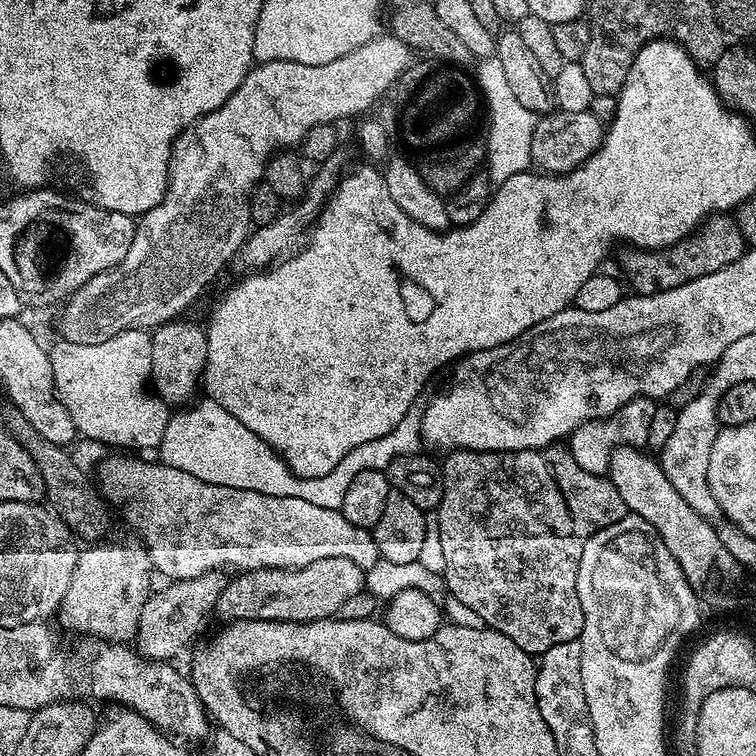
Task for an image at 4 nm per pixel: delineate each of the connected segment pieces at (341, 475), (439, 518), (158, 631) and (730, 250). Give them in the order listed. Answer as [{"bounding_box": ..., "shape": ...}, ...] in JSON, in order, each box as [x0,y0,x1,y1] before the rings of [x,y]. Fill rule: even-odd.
[{"bounding_box":[158,398,424,510],"shape":[[[211,398],[203,399],[197,399],[191,406],[171,413],[165,437],[162,438],[158,449],[159,459],[163,463],[186,474],[194,474],[194,478],[202,478],[202,482],[230,486],[238,490],[254,490],[258,494],[302,498],[323,508],[339,510],[342,498],[346,498],[350,482],[354,482],[358,474],[365,473],[366,470],[384,472],[394,458],[417,455],[421,451],[420,446],[423,447],[424,444],[420,419],[411,412],[402,422],[398,422],[398,426],[389,434],[350,450],[350,453],[334,466],[334,470],[330,470],[330,474],[322,478],[303,480],[301,476],[292,475],[280,453],[275,452],[266,442],[262,442],[258,434],[246,430],[246,426],[242,426],[242,422],[234,418],[234,414],[218,406],[218,402]]]},{"bounding_box":[434,446,629,658],"shape":[[[553,446],[550,448],[535,448],[534,450],[522,450],[521,452],[466,452],[463,450],[451,451],[445,460],[442,460],[442,471],[444,473],[444,493],[442,494],[442,502],[438,511],[435,513],[436,524],[434,520],[434,528],[440,531],[440,556],[444,559],[444,570],[442,569],[443,583],[446,585],[447,591],[452,591],[452,596],[464,608],[469,608],[475,619],[479,621],[485,628],[492,628],[498,634],[506,634],[506,638],[510,638],[510,642],[514,642],[514,646],[522,646],[522,650],[526,650],[529,656],[539,658],[543,656],[546,650],[550,650],[550,646],[558,646],[558,642],[570,642],[571,640],[579,640],[582,634],[582,626],[584,625],[584,615],[582,614],[582,602],[578,598],[578,586],[576,579],[578,578],[578,570],[580,569],[580,559],[582,558],[582,550],[586,546],[586,542],[595,532],[600,531],[601,528],[609,528],[614,526],[623,516],[629,515],[628,508],[622,502],[622,497],[618,494],[611,481],[604,476],[595,476],[586,470],[582,470],[582,466],[578,466],[578,462],[572,457],[571,451],[564,446]]]},{"bounding_box":[134,569,228,661],"shape":[[[216,569],[196,578],[171,581],[166,588],[148,597],[139,615],[134,637],[135,653],[145,660],[173,661],[202,630],[206,618],[212,616],[218,598],[228,581],[225,571]]]},{"bounding_box":[630,214,746,296],"shape":[[[716,214],[704,221],[702,227],[686,240],[679,240],[669,248],[648,250],[648,272],[640,272],[636,281],[630,284],[631,291],[641,296],[649,296],[662,290],[670,290],[674,286],[682,286],[694,278],[702,278],[702,274],[714,274],[714,270],[722,270],[722,266],[730,266],[746,251],[746,241],[742,230],[735,219],[728,214]]]}]

